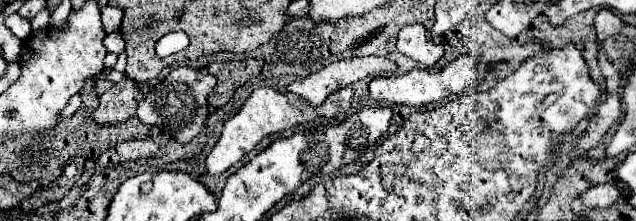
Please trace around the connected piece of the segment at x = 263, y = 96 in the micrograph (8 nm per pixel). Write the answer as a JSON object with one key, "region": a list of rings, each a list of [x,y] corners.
{"region":[[[261,87],[255,89],[251,93],[251,97],[245,101],[245,105],[237,111],[237,115],[233,115],[225,125],[223,125],[223,133],[217,141],[217,145],[211,149],[211,153],[207,155],[205,167],[207,167],[207,175],[221,175],[225,173],[231,165],[239,163],[257,143],[261,143],[261,139],[265,139],[271,133],[281,133],[287,129],[293,129],[297,125],[303,125],[305,121],[311,121],[315,117],[339,117],[341,113],[345,113],[351,107],[351,97],[353,97],[353,89],[351,87],[343,87],[335,93],[331,93],[327,97],[327,101],[323,101],[321,107],[311,107],[305,99],[297,97],[295,93],[279,93],[271,87]]]}

